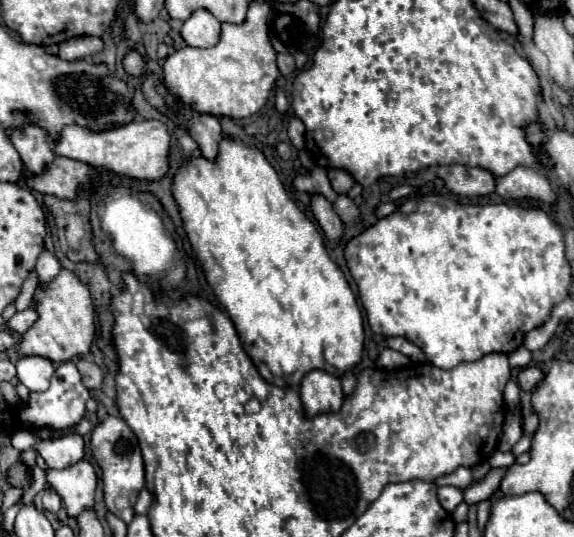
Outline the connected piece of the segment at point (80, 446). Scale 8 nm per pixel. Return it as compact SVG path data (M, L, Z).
M70 434L70 436L62 436L56 440L34 440L32 444L40 456L46 460L46 464L54 470L64 470L72 464L76 464L78 460L84 458L84 438L80 434Z

